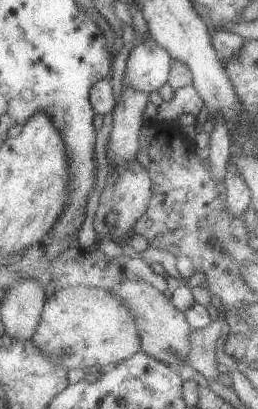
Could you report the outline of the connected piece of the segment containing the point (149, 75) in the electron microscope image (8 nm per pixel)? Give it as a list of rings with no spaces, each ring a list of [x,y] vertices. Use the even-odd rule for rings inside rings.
[[[157,40],[144,41],[129,55],[125,81],[149,94],[158,91],[171,80],[174,59]]]

